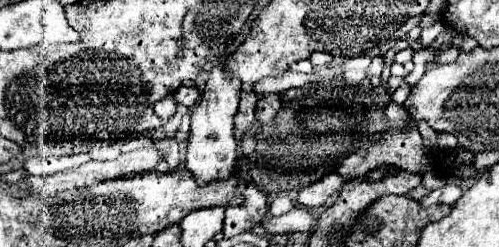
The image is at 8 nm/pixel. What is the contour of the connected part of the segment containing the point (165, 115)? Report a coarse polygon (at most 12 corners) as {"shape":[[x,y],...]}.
{"shape":[[173,93],[155,103],[155,113],[163,121],[175,115]]}

